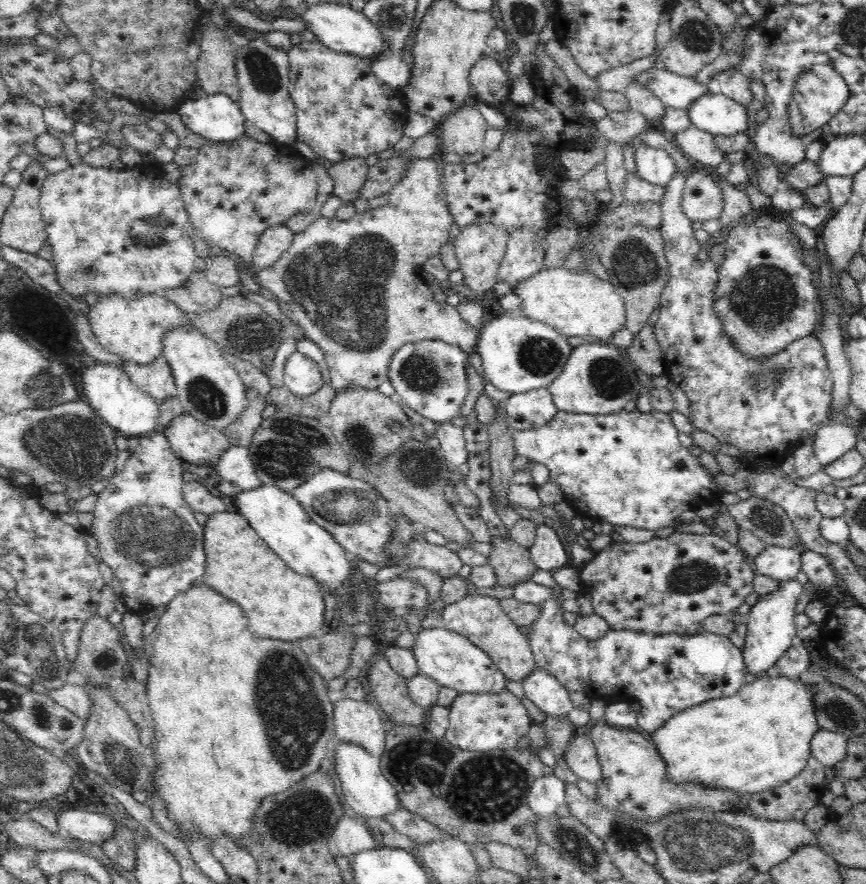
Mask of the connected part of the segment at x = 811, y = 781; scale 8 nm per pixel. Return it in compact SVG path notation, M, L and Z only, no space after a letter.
M810 756L804 772L800 772L790 782L786 782L782 786L776 786L776 788L772 788L768 792L752 794L748 814L752 814L756 818L762 818L762 820L782 820L782 822L788 822L788 820L796 822L798 820L798 822L802 822L812 808L820 806L820 796L826 792L826 786L824 786L826 772L824 770L826 770L826 766L820 764L814 756Z

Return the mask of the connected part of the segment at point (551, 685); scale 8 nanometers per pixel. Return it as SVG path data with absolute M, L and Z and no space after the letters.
M534 668L526 678L520 680L526 696L548 716L568 716L568 712L574 708L570 702L570 696L560 680L556 676L552 676L548 670L544 668Z

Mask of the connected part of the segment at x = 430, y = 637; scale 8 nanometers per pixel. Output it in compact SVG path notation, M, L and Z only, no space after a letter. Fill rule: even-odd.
M422 628L414 634L412 646L416 666L422 676L432 678L440 686L448 686L460 692L502 692L506 690L506 674L492 662L492 658L480 650L476 644L466 640L466 636L446 630L446 628Z

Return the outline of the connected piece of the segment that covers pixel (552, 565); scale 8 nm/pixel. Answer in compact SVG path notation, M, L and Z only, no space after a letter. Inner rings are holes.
M544 524L544 526L536 528L536 542L528 550L530 550L532 562L538 566L538 570L556 572L556 570L570 566L566 552L562 548L560 536L552 524Z

